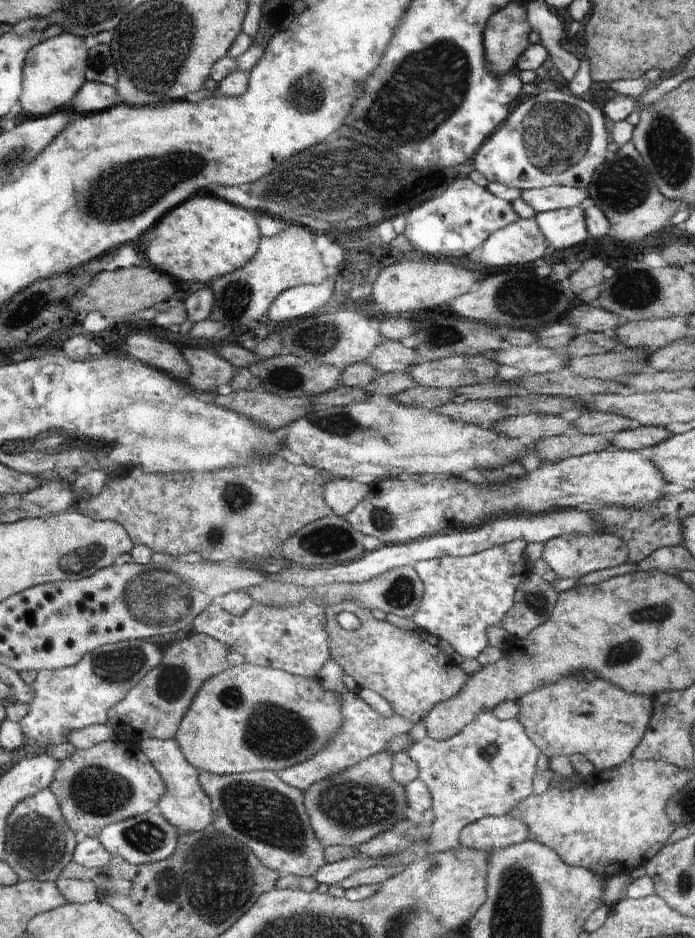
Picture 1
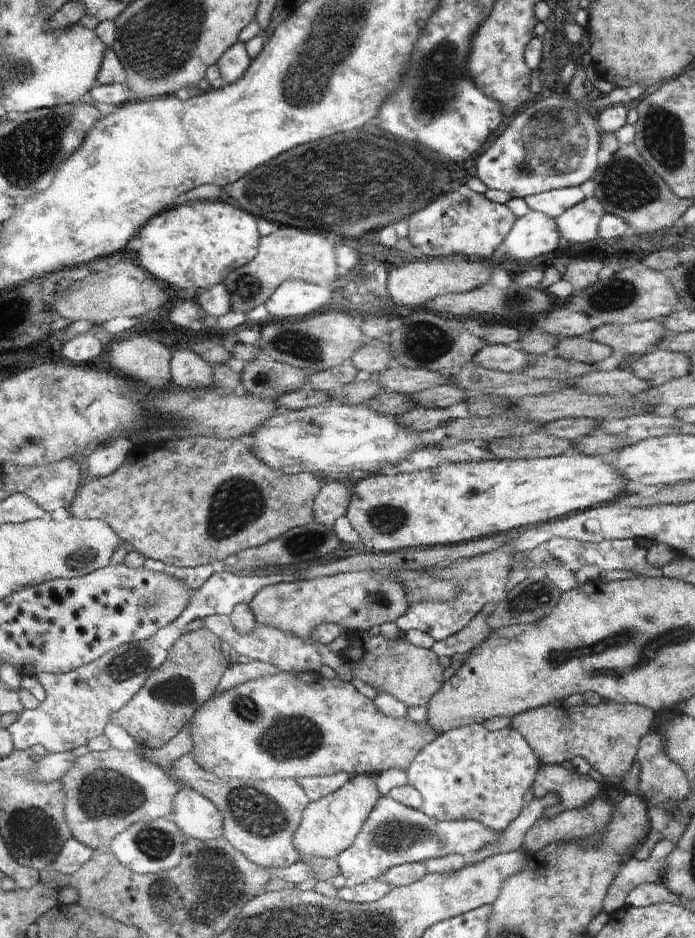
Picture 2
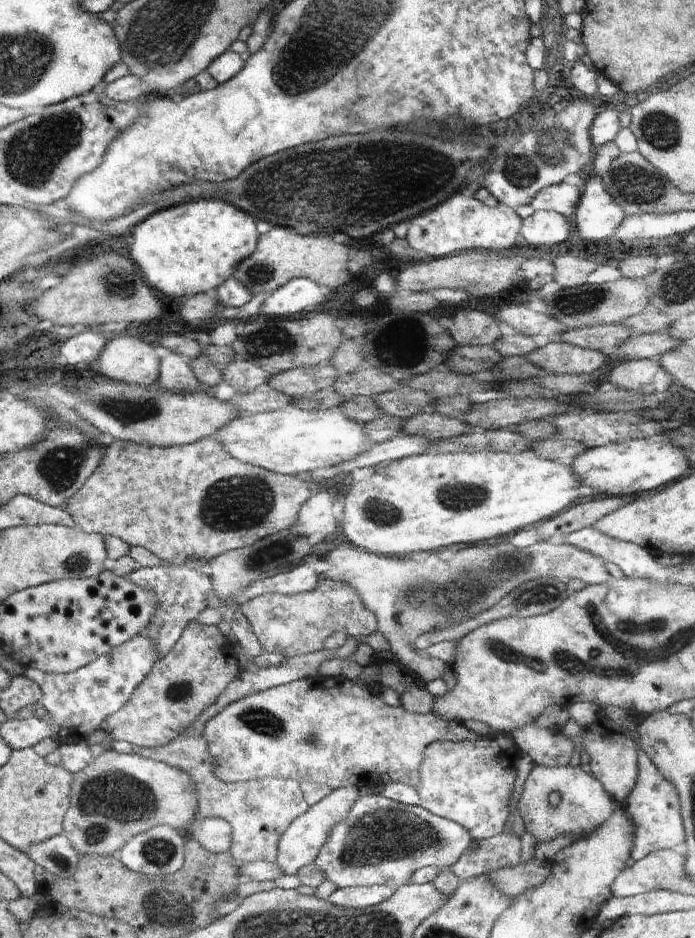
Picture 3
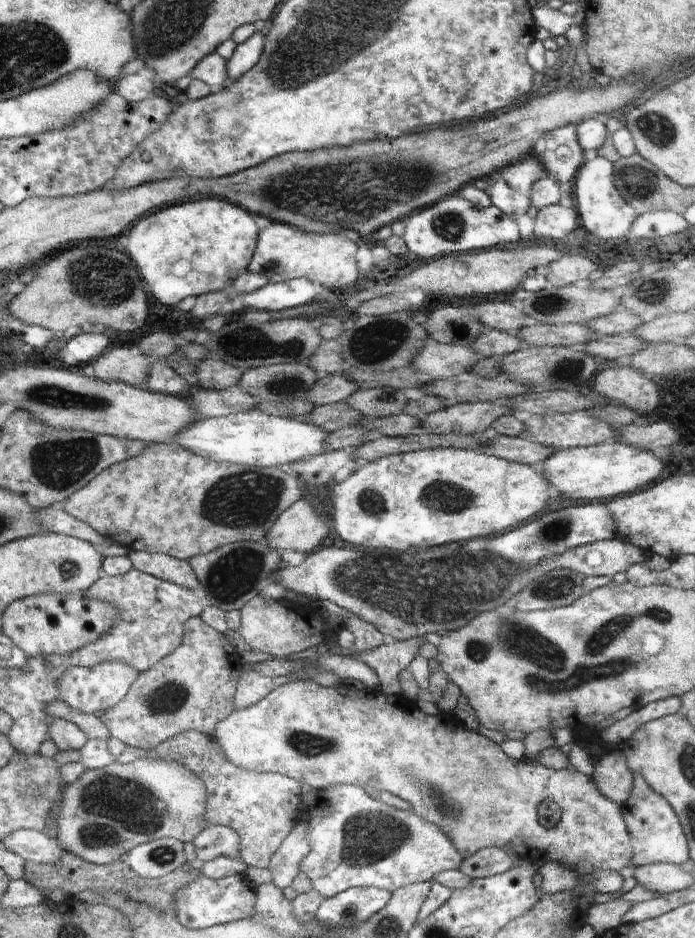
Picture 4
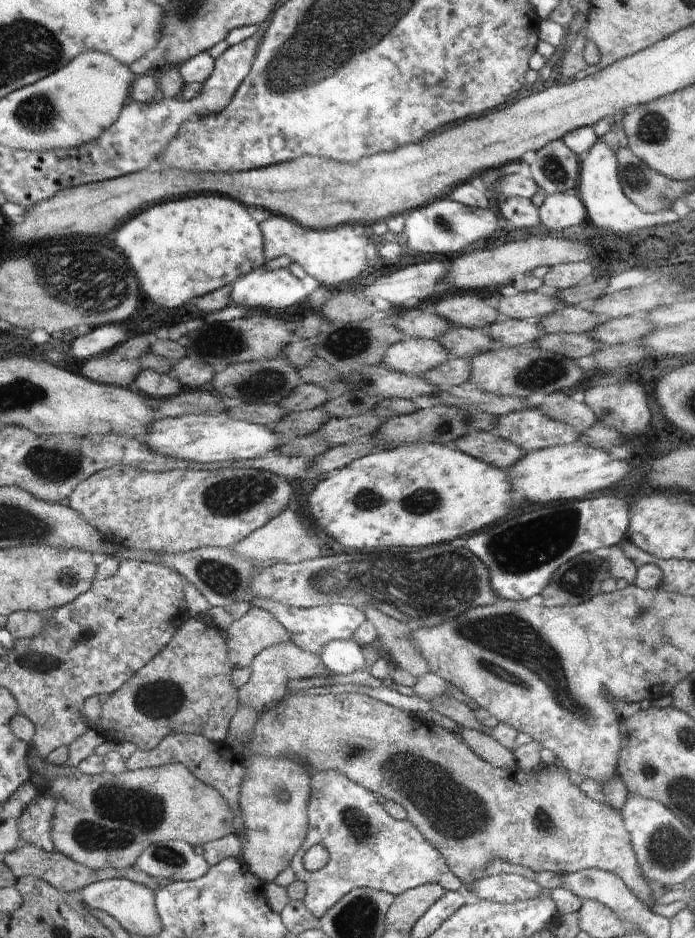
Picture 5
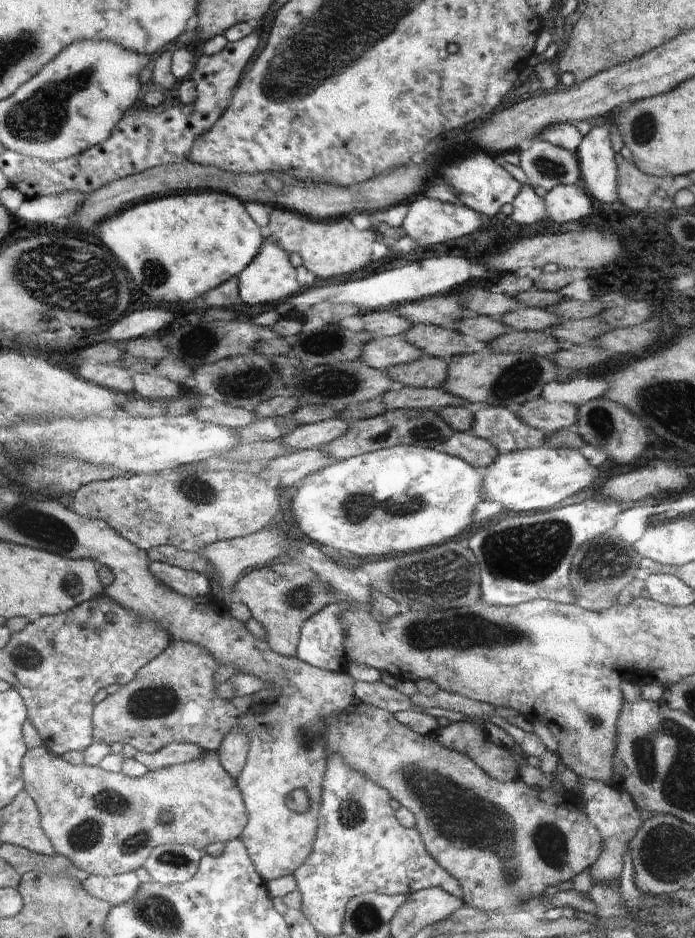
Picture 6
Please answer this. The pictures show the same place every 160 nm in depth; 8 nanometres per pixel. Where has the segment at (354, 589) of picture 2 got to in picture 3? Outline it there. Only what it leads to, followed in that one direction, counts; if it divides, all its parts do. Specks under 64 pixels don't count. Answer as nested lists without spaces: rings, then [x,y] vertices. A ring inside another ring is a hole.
[[[320,578],[314,591],[297,595],[266,593],[238,606],[264,651],[285,657],[307,655],[322,650],[324,642],[336,632],[348,637],[366,636],[377,631],[377,618],[363,605],[359,594],[347,584]]]

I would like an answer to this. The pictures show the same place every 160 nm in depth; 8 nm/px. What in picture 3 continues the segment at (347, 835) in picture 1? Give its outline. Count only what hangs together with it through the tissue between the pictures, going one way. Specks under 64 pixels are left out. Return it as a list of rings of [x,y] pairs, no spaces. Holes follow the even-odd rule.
[[[354,785],[334,789],[328,797],[324,797],[316,805],[309,806],[303,815],[292,822],[277,846],[275,864],[282,874],[298,875],[306,865],[315,861],[326,840],[329,839],[330,830],[343,819],[346,813],[349,813],[354,802],[360,797],[358,789],[360,788]]]

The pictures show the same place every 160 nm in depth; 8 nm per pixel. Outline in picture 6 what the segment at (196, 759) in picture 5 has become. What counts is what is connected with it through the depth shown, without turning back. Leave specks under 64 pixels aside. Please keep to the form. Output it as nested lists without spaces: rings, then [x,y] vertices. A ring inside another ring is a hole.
[[[174,743],[166,745],[157,753],[143,753],[138,751],[135,759],[149,768],[158,771],[170,765],[182,764],[194,760],[202,752],[201,747],[194,743]]]

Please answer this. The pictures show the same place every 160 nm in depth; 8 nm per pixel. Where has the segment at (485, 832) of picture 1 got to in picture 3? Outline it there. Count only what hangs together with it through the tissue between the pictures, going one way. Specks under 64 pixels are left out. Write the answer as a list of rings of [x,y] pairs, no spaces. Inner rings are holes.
[[[380,794],[366,797],[361,796],[354,802],[349,813],[346,813],[343,819],[330,830],[329,839],[326,840],[325,845],[321,848],[320,853],[312,864],[323,873],[325,881],[331,883],[336,889],[345,887],[368,887],[373,885],[387,885],[390,889],[398,889],[411,882],[411,877],[423,867],[451,868],[466,851],[466,848],[470,846],[472,840],[470,834],[462,826],[454,821],[449,821],[448,819],[434,815],[419,805],[403,805],[402,803],[391,801]]]

